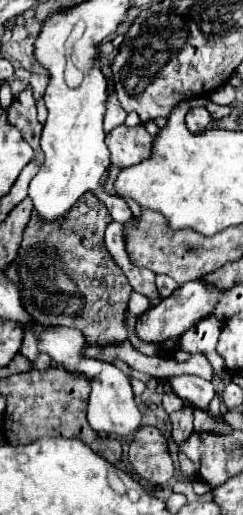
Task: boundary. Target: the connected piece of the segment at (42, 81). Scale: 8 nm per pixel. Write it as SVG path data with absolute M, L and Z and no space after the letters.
M32 75L30 77L30 89L32 89L32 95L34 95L34 99L38 101L38 99L42 99L42 93L44 93L44 89L46 89L46 85L48 85L48 75Z

